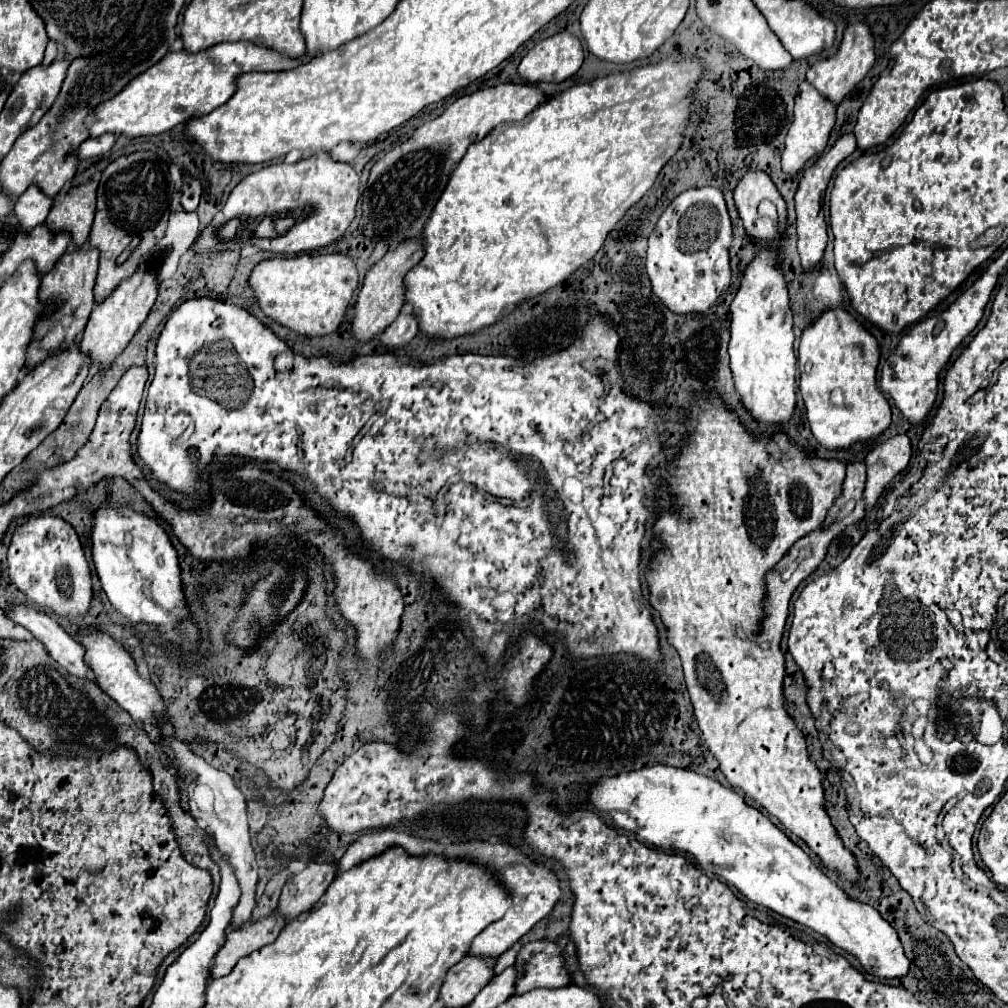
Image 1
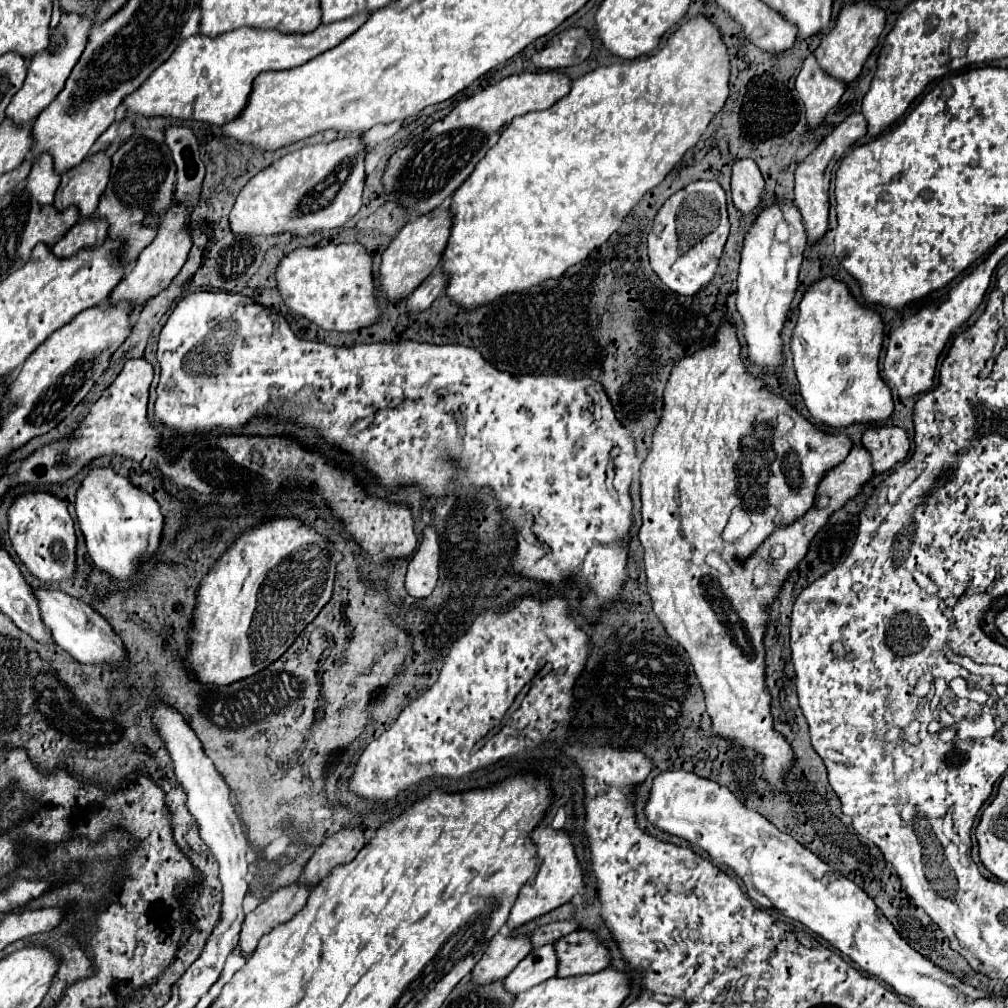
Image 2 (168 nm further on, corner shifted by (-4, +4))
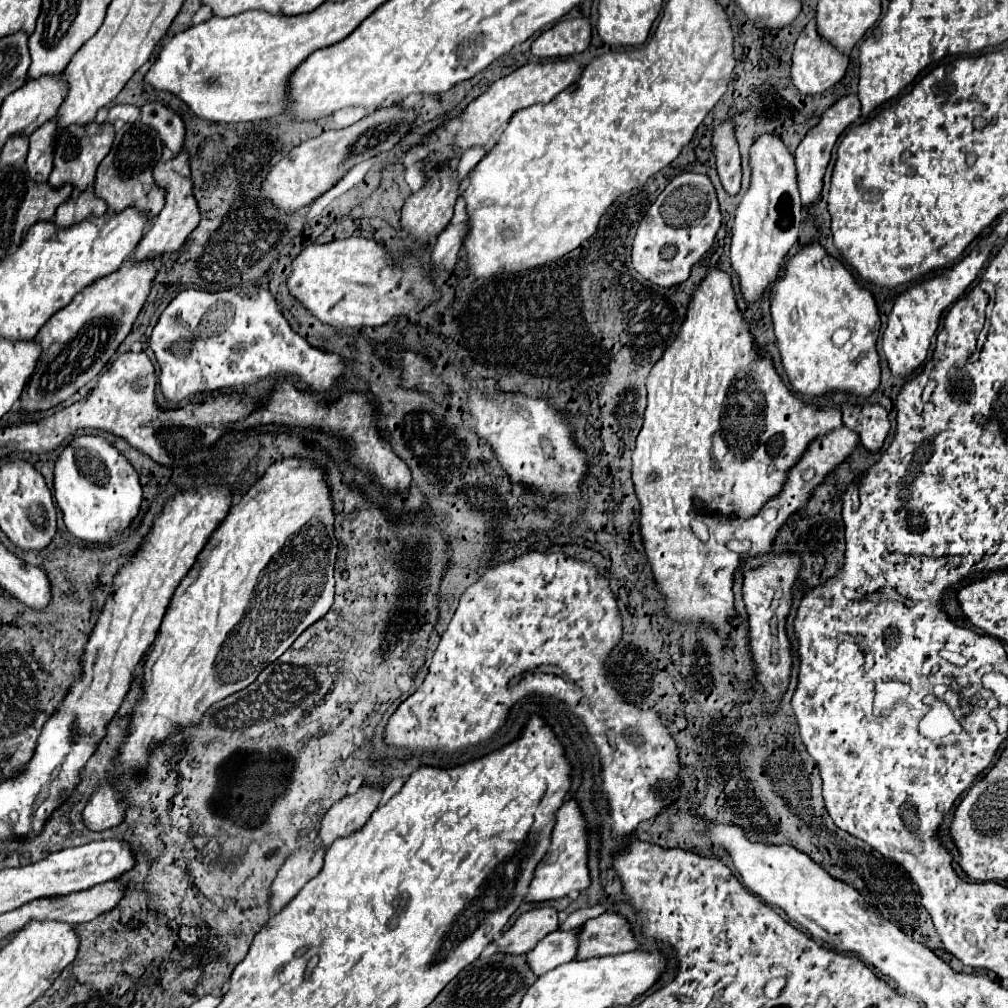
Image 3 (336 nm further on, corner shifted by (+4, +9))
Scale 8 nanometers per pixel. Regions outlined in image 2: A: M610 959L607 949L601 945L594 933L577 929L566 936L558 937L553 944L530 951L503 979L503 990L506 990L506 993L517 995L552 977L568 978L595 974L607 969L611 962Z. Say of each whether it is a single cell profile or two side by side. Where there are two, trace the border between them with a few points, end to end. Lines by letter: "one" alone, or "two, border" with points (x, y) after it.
A: two, border (552, 944), (556, 959), (555, 976)

